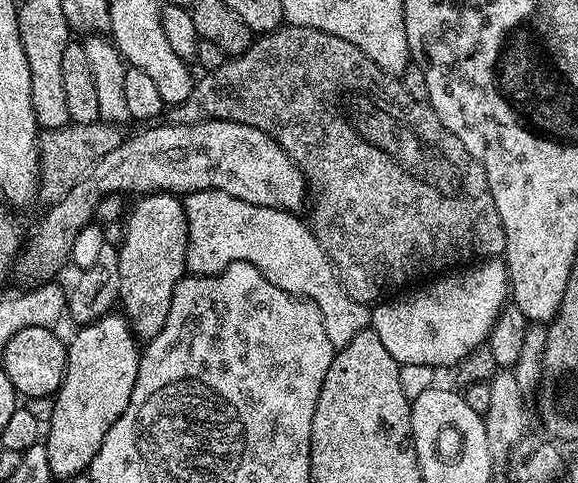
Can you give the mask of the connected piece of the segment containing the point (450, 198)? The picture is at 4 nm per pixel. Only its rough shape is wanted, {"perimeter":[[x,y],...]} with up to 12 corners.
{"perimeter":[[296,24],[172,124],[272,136],[343,288],[507,251],[482,162],[353,42]]}

